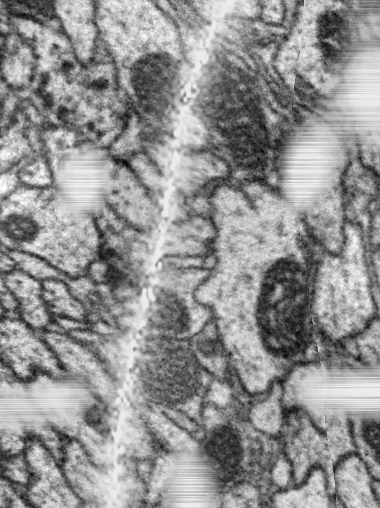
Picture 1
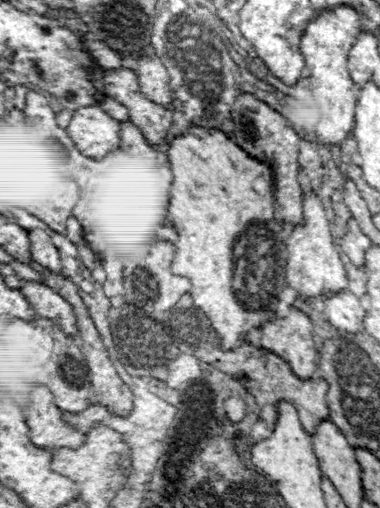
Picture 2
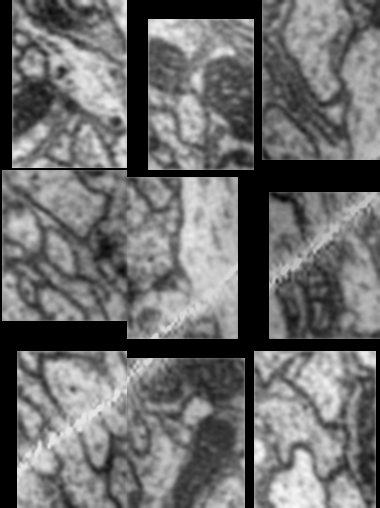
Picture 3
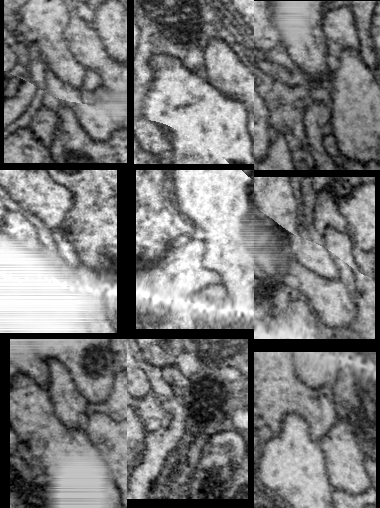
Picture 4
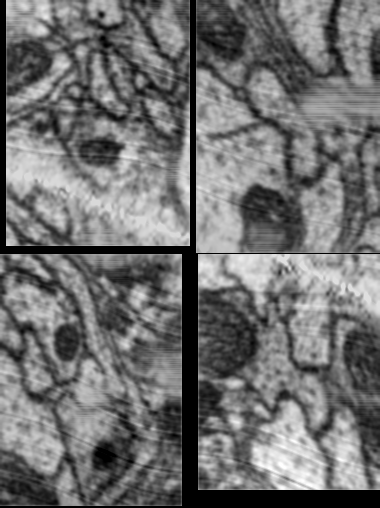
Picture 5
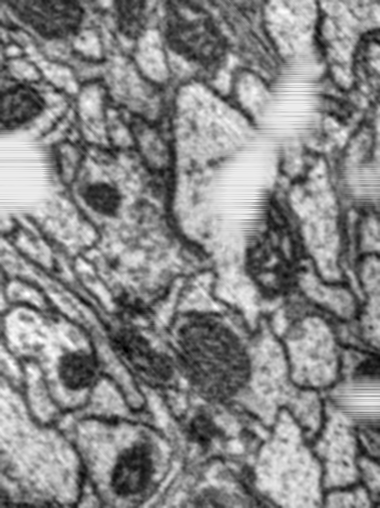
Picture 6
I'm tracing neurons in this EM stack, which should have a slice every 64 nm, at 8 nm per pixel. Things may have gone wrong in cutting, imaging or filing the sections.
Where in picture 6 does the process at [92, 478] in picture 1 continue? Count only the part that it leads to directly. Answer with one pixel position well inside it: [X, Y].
[43, 408]

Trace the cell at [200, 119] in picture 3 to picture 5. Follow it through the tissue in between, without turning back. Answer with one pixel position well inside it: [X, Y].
[168, 33]

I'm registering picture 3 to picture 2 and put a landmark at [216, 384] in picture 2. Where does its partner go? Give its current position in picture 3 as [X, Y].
[238, 429]

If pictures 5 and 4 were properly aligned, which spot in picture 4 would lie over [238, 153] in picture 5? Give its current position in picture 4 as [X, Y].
[202, 122]

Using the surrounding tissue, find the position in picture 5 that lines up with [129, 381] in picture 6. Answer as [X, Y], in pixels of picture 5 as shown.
[109, 359]

